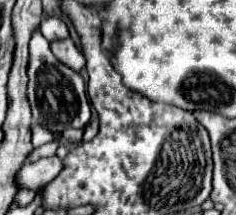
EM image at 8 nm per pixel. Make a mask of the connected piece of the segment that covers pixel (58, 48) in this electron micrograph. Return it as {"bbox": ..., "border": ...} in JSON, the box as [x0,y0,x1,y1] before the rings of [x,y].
{"bbox":[50,39,86,71],"border":[[[72,39],[52,41],[52,43],[50,43],[50,49],[52,49],[52,53],[54,53],[64,65],[68,65],[68,67],[74,69],[74,71],[80,71],[80,69],[86,65],[84,55],[78,51],[78,47],[74,45]]]}

